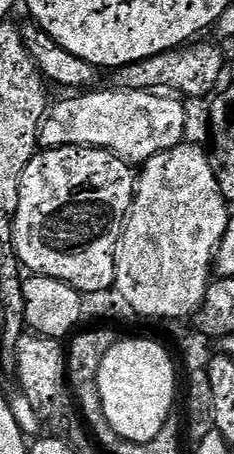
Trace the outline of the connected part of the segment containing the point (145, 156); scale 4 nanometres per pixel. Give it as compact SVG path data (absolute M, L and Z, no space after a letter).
M103 88L67 95L64 101L56 105L54 102L43 118L43 127L39 131L40 146L43 149L107 149L116 153L122 161L139 167L143 162L153 159L153 155L184 144L187 109L178 96L150 89Z

